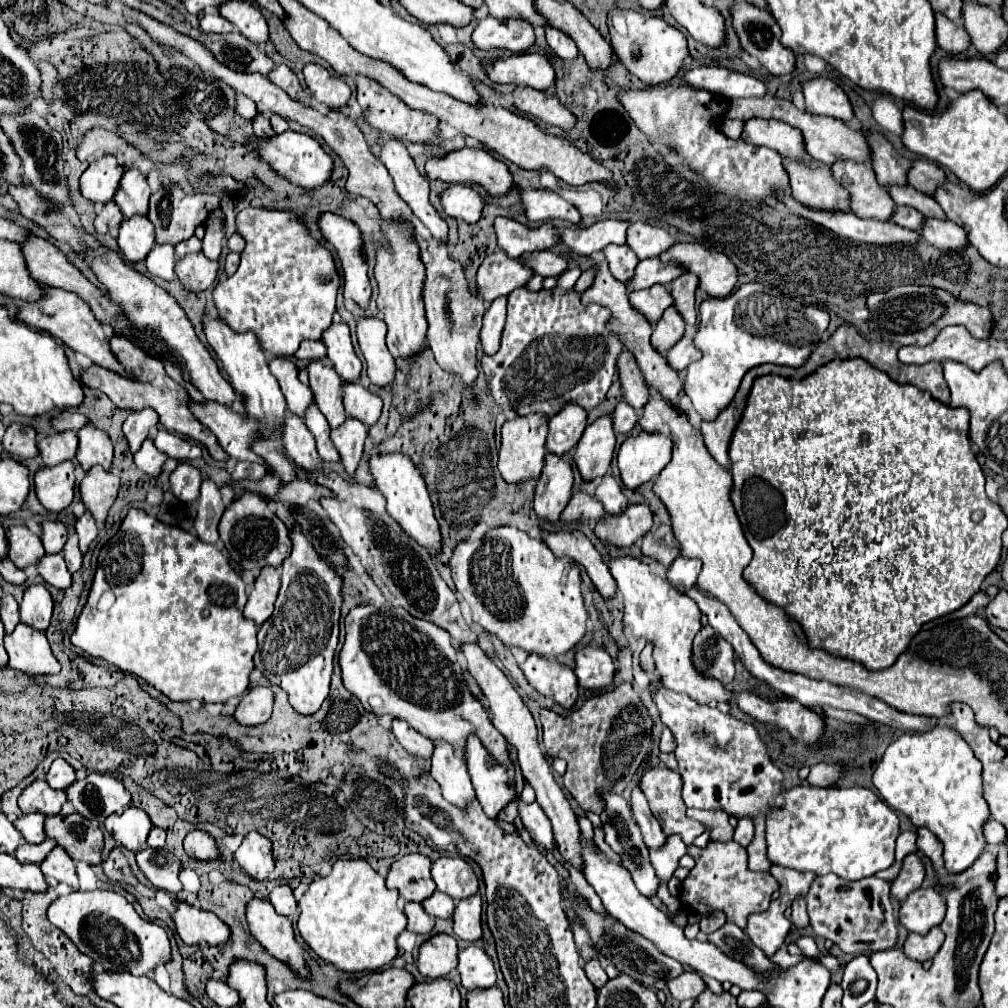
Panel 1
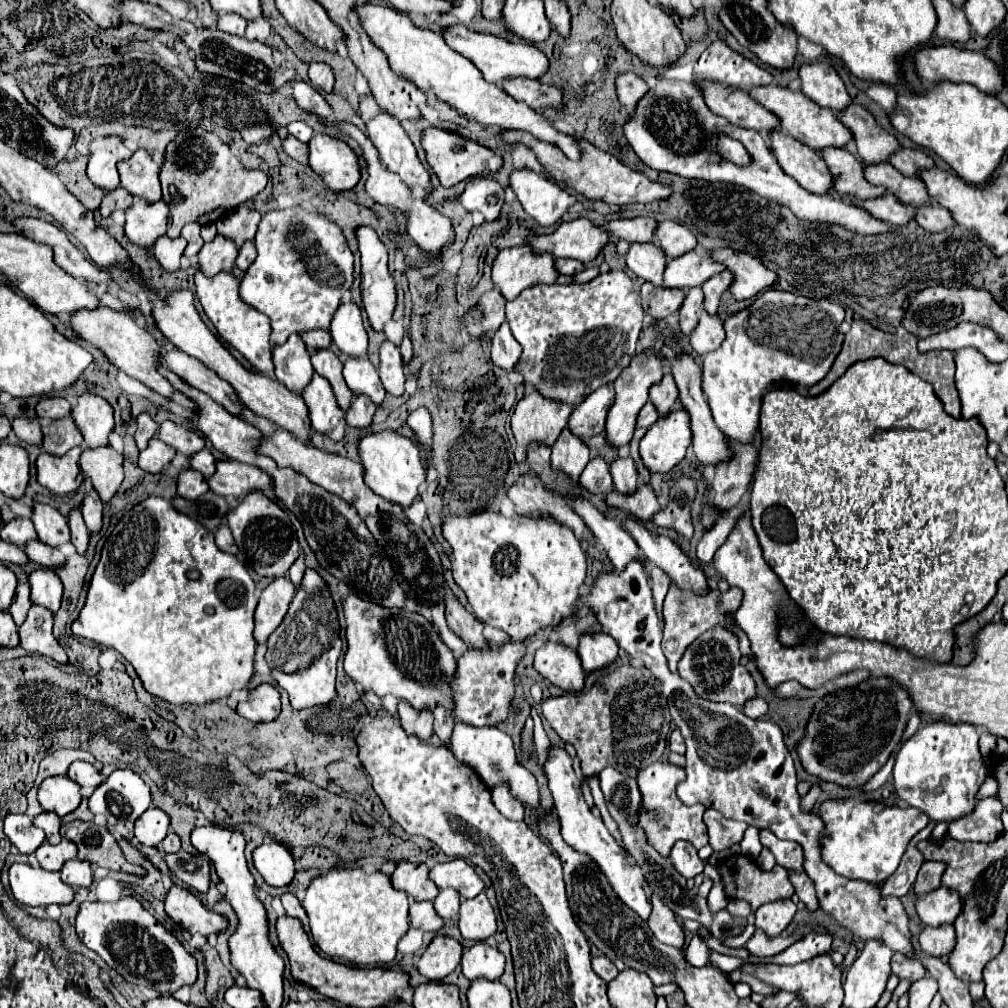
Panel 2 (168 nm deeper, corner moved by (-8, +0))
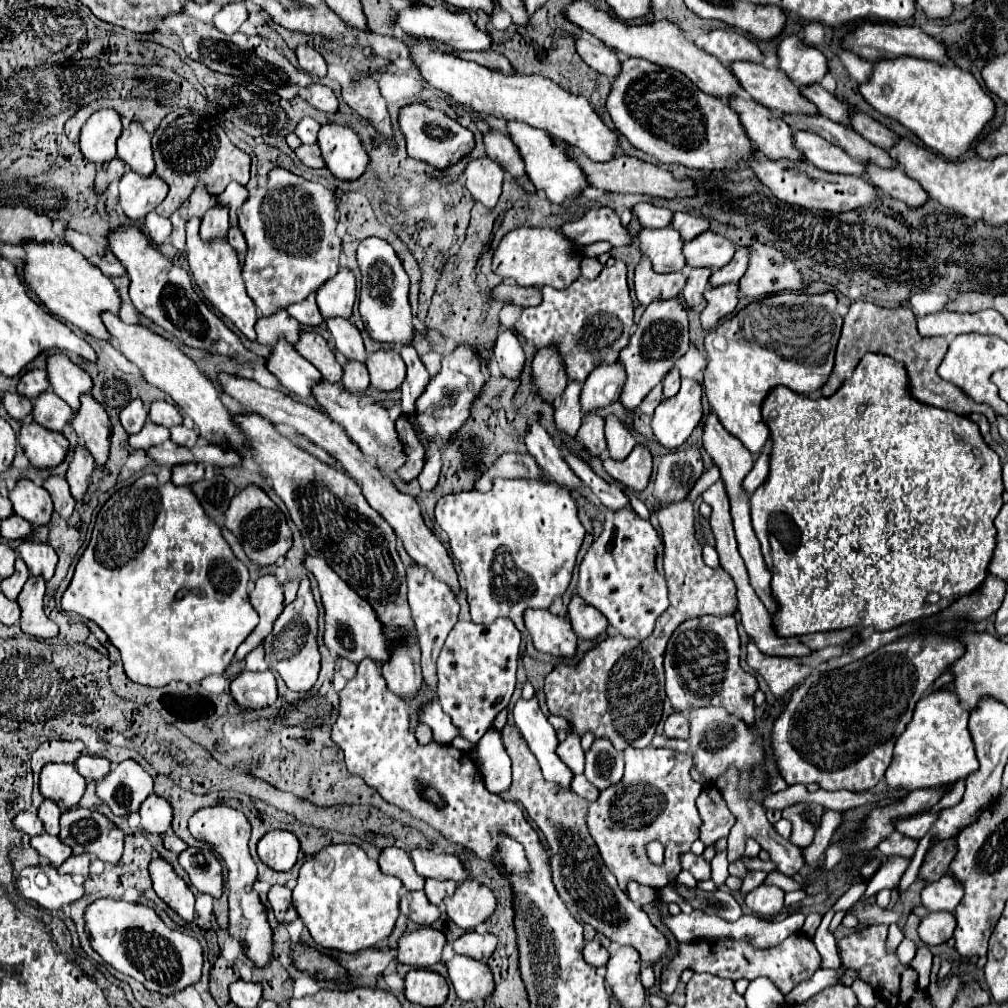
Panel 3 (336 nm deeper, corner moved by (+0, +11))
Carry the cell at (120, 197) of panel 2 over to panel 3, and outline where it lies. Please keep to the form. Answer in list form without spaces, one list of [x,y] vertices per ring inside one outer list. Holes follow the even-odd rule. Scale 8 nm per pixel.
[[[113,159],[109,161],[109,165],[101,165],[95,177],[95,191],[101,195],[113,181],[119,181],[125,175],[125,165],[121,165],[121,161]]]

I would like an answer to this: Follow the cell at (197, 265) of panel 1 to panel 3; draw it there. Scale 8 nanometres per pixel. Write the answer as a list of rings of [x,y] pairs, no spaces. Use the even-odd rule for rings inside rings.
[[[215,205],[209,209],[203,219],[201,219],[201,239],[211,241],[211,239],[225,239],[229,231],[229,211],[227,207]]]

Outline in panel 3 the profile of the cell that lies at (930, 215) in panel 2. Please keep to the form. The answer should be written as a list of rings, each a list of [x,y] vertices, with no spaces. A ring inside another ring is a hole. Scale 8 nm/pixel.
[[[867,165],[867,175],[869,175],[869,181],[879,191],[883,191],[885,195],[889,195],[893,199],[907,203],[913,209],[923,207],[923,203],[929,199],[927,191],[917,181],[913,181],[909,175],[905,175],[905,171],[899,167],[881,169],[875,165]]]

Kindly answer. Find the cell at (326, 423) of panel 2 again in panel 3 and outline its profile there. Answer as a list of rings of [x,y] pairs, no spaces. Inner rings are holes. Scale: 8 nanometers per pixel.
[[[279,341],[279,345],[267,357],[267,369],[297,399],[309,399],[313,395],[313,387],[323,381],[319,369],[315,369],[285,341]]]

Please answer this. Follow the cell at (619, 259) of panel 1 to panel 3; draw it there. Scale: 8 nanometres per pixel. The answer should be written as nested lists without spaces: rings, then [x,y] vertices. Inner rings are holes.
[[[641,229],[635,235],[635,243],[643,257],[647,257],[657,273],[681,271],[685,267],[685,257],[681,253],[681,237],[675,229]]]

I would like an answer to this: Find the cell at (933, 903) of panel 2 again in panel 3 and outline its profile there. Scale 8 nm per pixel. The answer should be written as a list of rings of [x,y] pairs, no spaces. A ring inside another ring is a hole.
[[[953,875],[927,883],[921,891],[921,905],[927,911],[953,911],[961,901],[961,883]]]

